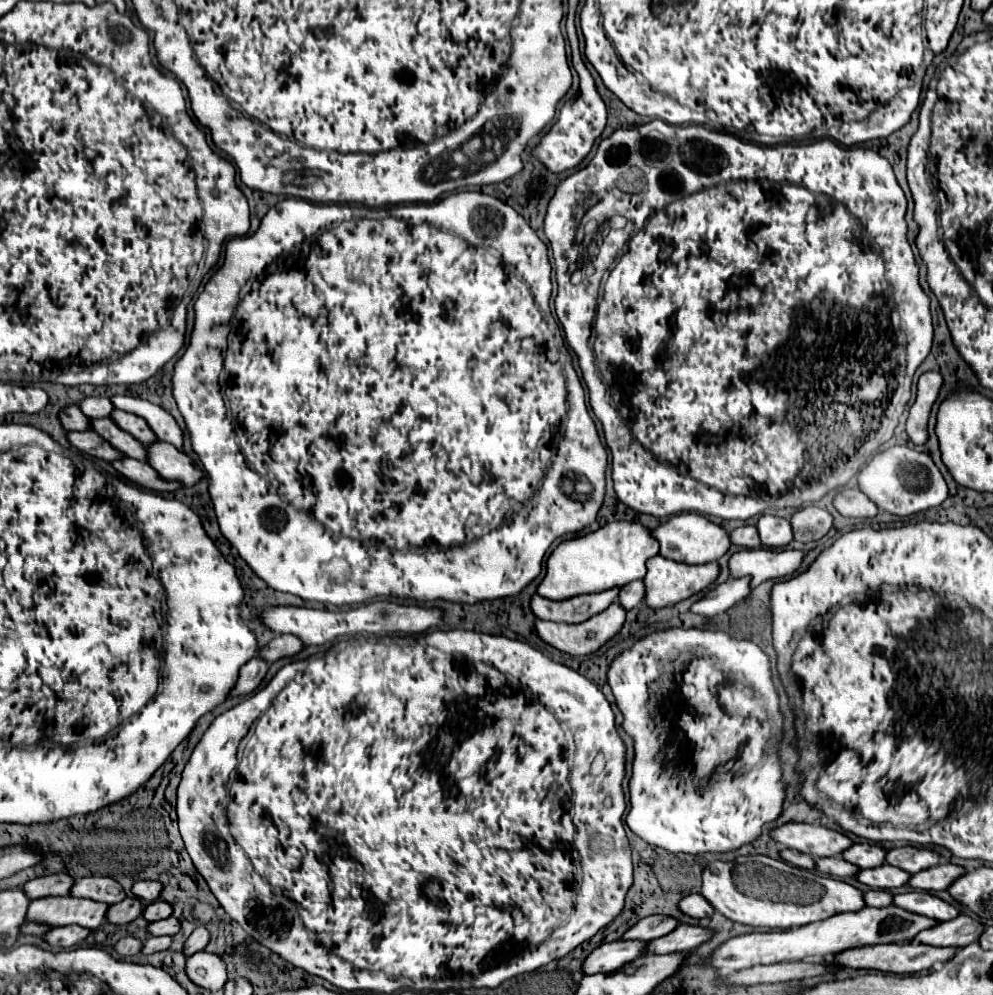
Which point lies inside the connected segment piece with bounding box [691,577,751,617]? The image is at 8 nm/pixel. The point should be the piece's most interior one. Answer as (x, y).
(725, 595)

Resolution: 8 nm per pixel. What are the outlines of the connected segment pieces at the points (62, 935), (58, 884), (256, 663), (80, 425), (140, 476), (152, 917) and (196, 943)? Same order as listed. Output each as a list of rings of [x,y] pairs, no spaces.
[[[67,925],[67,927],[57,927],[51,929],[45,939],[53,945],[53,947],[73,947],[77,943],[81,943],[83,939],[87,939],[87,935],[91,935],[93,931],[87,927],[75,927],[75,925]]]
[[[53,873],[53,875],[45,875],[45,877],[37,877],[29,883],[23,885],[23,891],[31,897],[47,897],[47,895],[69,895],[71,887],[73,887],[75,879],[67,873]]]
[[[253,657],[247,665],[241,667],[241,675],[239,675],[239,681],[237,681],[235,689],[231,691],[231,697],[249,695],[251,691],[255,691],[257,685],[263,681],[267,669],[269,669],[269,663],[263,663],[263,659]]]
[[[77,405],[65,407],[59,413],[59,419],[67,431],[87,431],[87,415],[83,415]]]
[[[125,457],[121,461],[113,461],[111,463],[115,467],[115,471],[119,471],[121,475],[129,477],[131,481],[135,481],[137,485],[151,489],[151,491],[177,491],[181,489],[181,483],[175,481],[167,481],[167,479],[159,479],[159,473],[145,461],[137,461],[131,457]]]
[[[155,901],[155,903],[147,905],[143,917],[145,917],[147,921],[159,921],[159,919],[171,917],[171,913],[173,913],[171,903],[167,903],[167,901]]]
[[[199,925],[199,927],[189,935],[189,939],[187,939],[187,943],[185,943],[185,955],[189,957],[189,955],[193,955],[193,953],[197,953],[197,951],[203,951],[203,949],[209,945],[209,941],[211,941],[209,931],[207,931],[203,925]]]

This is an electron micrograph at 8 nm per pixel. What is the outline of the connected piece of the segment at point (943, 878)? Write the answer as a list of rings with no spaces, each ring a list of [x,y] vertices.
[[[945,863],[945,865],[937,865],[937,867],[931,867],[931,869],[911,875],[909,885],[915,889],[921,889],[921,891],[943,891],[955,879],[963,877],[965,873],[967,873],[965,867],[955,865],[955,863]]]

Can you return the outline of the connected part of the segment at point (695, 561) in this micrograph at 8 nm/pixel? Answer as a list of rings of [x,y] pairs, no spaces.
[[[683,513],[677,517],[671,517],[667,523],[659,525],[653,535],[659,539],[661,543],[661,551],[659,555],[671,559],[671,561],[681,561],[681,563],[691,563],[691,565],[699,565],[699,563],[711,563],[721,559],[729,547],[731,547],[731,539],[729,533],[721,527],[715,525],[713,521],[701,517],[701,515],[693,515],[693,513]]]

